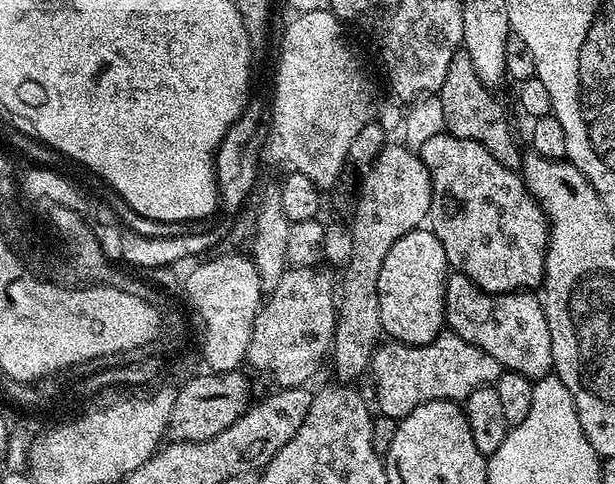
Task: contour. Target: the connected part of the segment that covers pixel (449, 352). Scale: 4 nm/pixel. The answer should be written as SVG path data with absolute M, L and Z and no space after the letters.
M445 329L423 345L407 345L385 341L369 360L368 374L373 375L373 395L380 414L401 420L427 401L451 399L464 401L475 389L492 387L501 376L502 368L491 353L463 341L463 337Z

